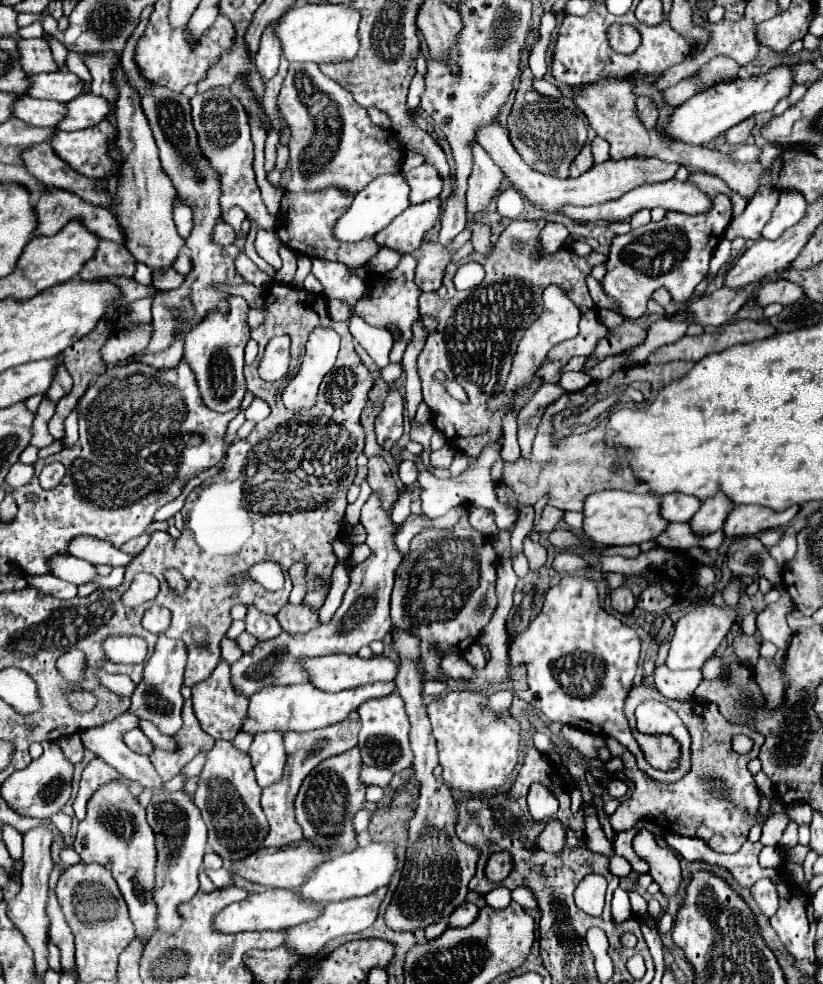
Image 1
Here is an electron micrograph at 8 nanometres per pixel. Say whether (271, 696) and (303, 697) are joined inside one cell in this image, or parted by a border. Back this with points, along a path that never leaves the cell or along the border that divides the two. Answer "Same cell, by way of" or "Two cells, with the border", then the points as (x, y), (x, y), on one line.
Same cell, by way of (285, 700)

